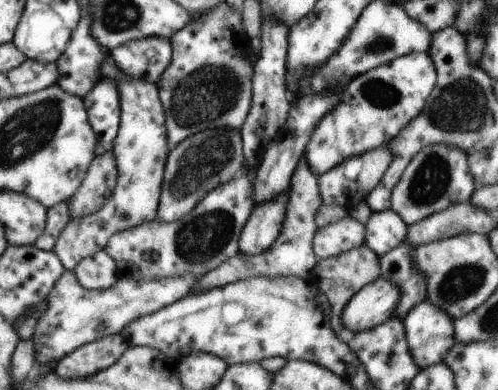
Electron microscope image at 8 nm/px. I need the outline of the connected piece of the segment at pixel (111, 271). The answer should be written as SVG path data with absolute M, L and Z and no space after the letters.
M105 251L85 258L81 266L75 266L73 273L85 289L91 290L109 289L120 276L116 261Z

